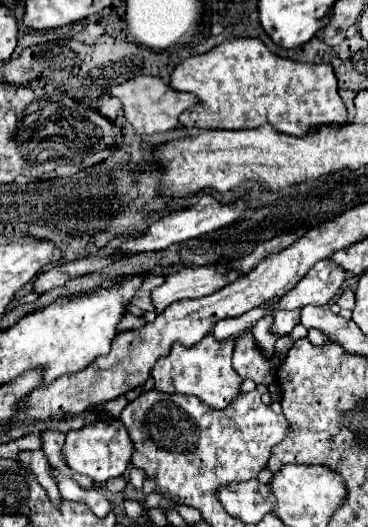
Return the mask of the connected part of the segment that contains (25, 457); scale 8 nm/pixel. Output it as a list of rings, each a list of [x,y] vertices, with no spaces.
[[[20,451],[16,459],[18,459],[26,469],[34,471],[34,475],[38,477],[38,483],[46,489],[48,497],[52,499],[52,505],[54,505],[54,507],[60,507],[62,495],[60,495],[60,489],[58,489],[56,481],[54,481],[52,475],[50,475],[52,467],[50,467],[44,451]]]

